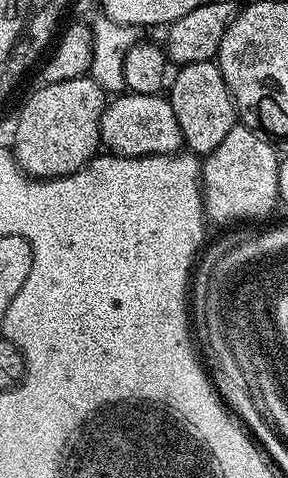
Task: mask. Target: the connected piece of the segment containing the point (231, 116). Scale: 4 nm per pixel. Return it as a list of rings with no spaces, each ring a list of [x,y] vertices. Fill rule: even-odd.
[[[215,60],[181,65],[175,73],[166,96],[174,107],[178,127],[182,127],[184,145],[192,148],[189,150],[196,155],[212,153],[214,147],[218,147],[218,143],[222,143],[222,139],[226,139],[226,135],[230,135],[232,128],[238,124],[236,104],[232,102],[226,79],[222,79],[222,71]]]

